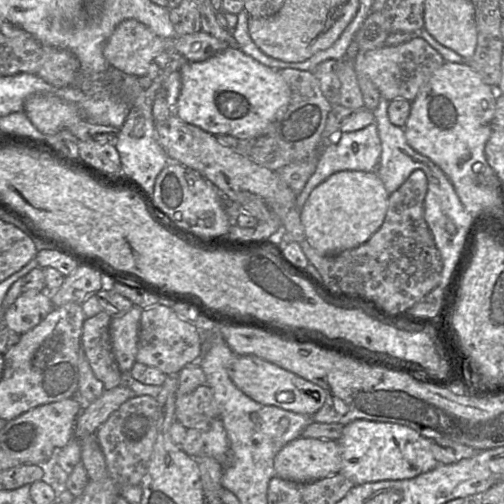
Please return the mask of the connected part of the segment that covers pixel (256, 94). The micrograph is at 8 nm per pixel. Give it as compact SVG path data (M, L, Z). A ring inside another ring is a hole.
M228 47L201 62L188 61L180 69L181 91L174 114L213 135L260 136L291 99L291 90L278 69L258 62L238 47Z

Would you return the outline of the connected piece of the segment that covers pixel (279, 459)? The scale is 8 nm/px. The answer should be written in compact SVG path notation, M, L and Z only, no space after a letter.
M299 437L276 454L274 469L279 478L307 483L339 473L341 462L337 441Z

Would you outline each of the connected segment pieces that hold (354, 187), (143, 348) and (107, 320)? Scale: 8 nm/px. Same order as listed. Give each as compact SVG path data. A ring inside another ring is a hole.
M339 171L310 193L300 211L310 245L321 255L332 256L367 242L382 226L390 194L376 172Z
M156 304L142 310L136 361L155 367L166 375L179 373L185 366L201 358L201 337L198 329L170 307Z
M100 311L85 318L81 345L95 377L102 382L104 390L120 385L121 371L116 362L110 339L111 317Z

